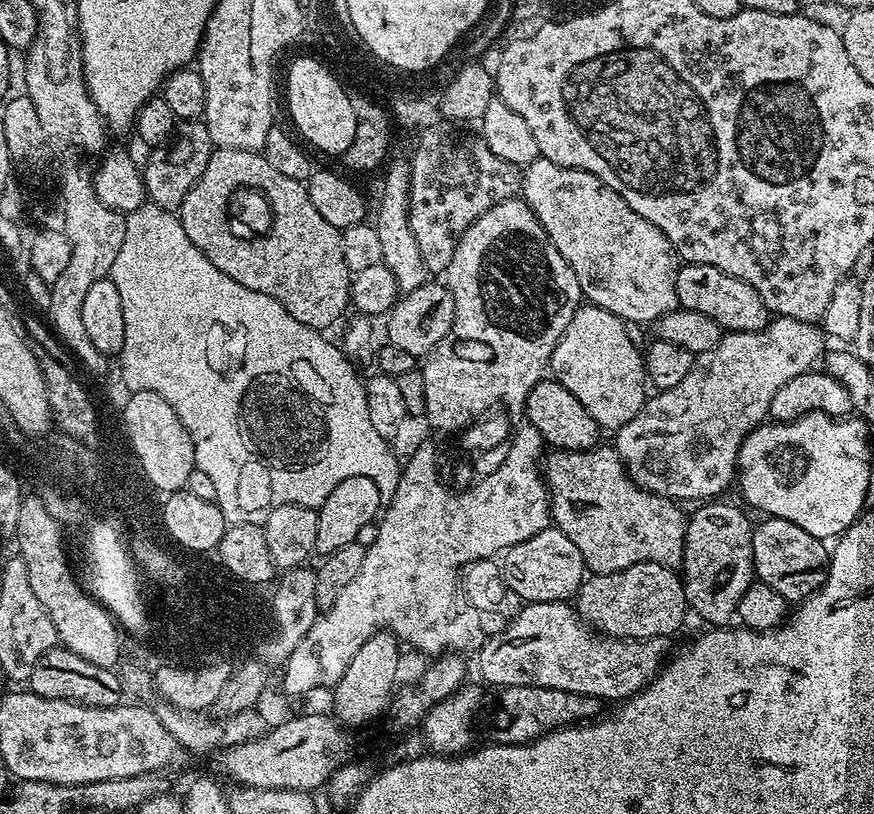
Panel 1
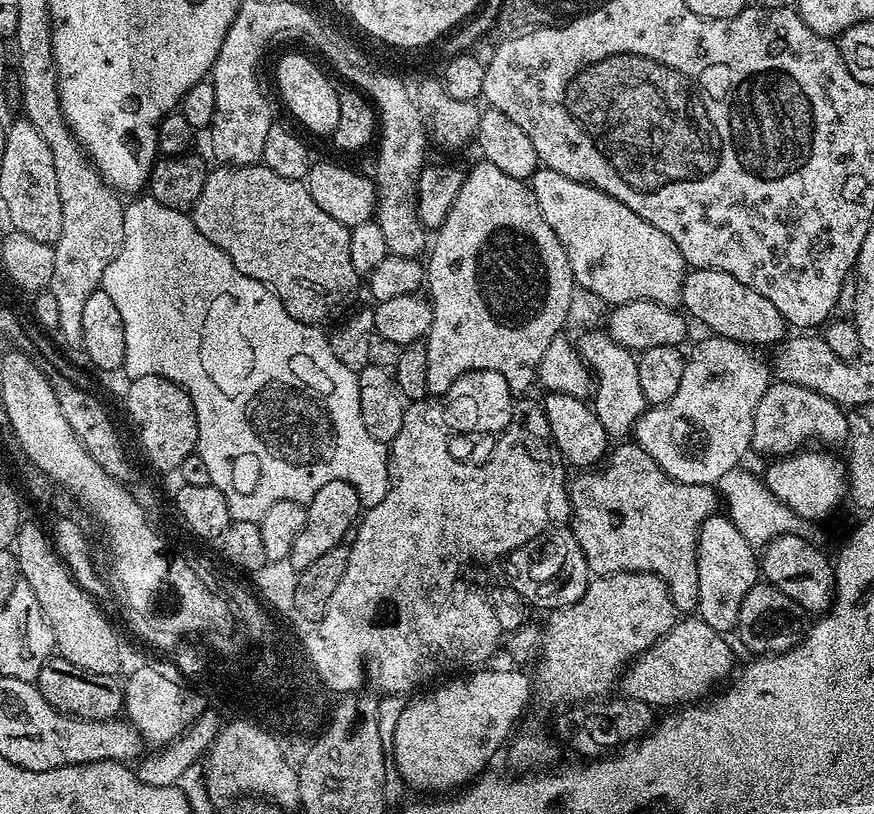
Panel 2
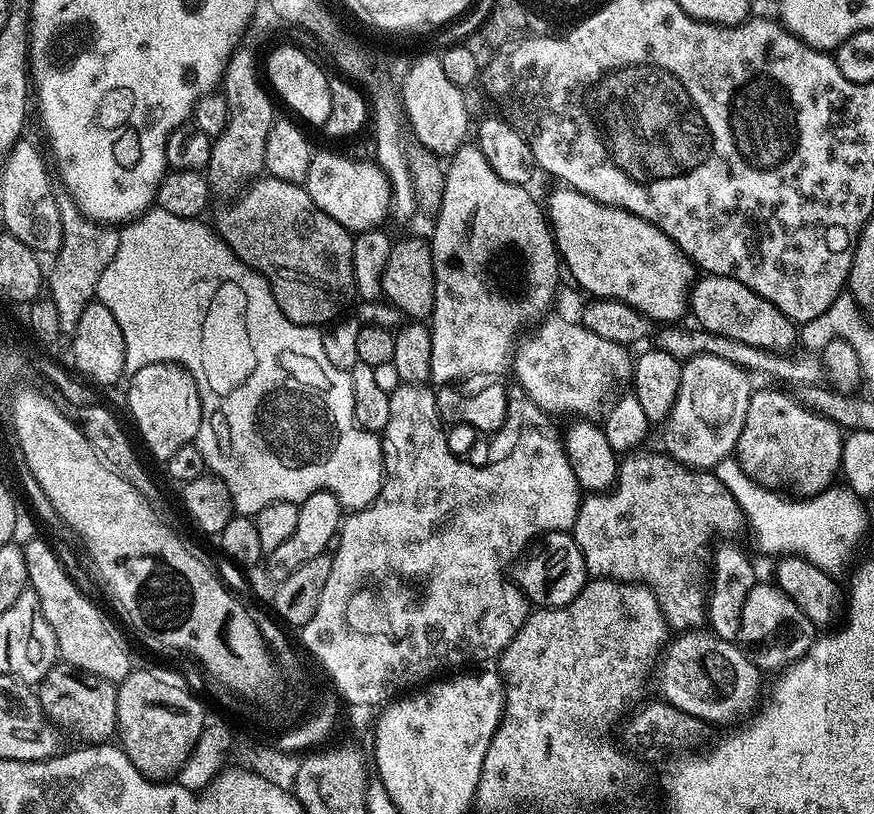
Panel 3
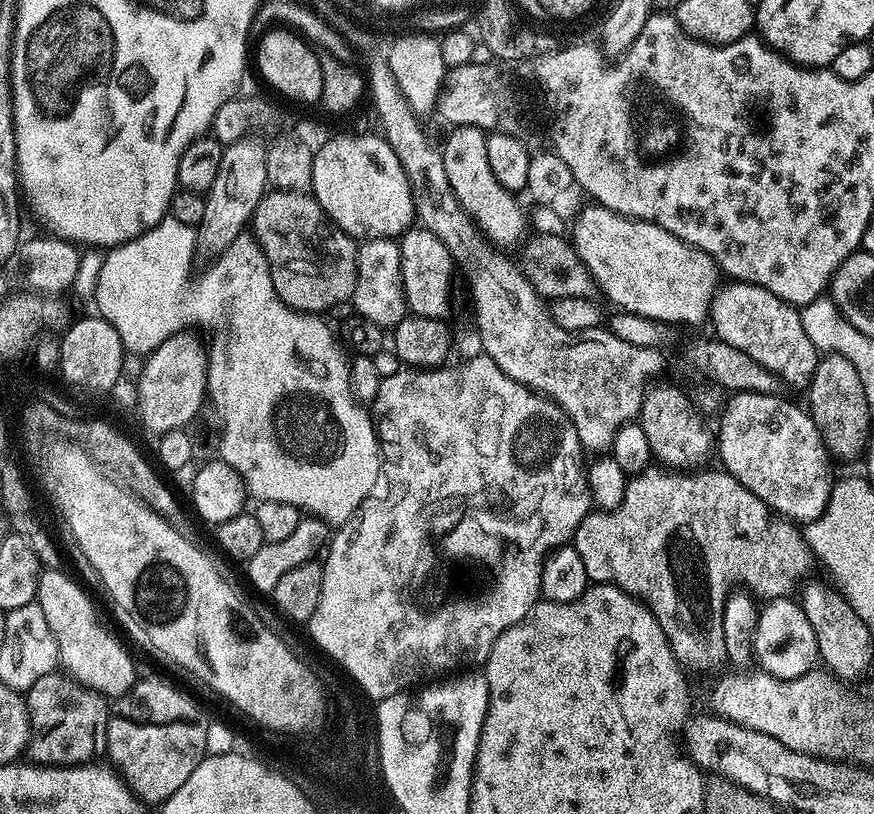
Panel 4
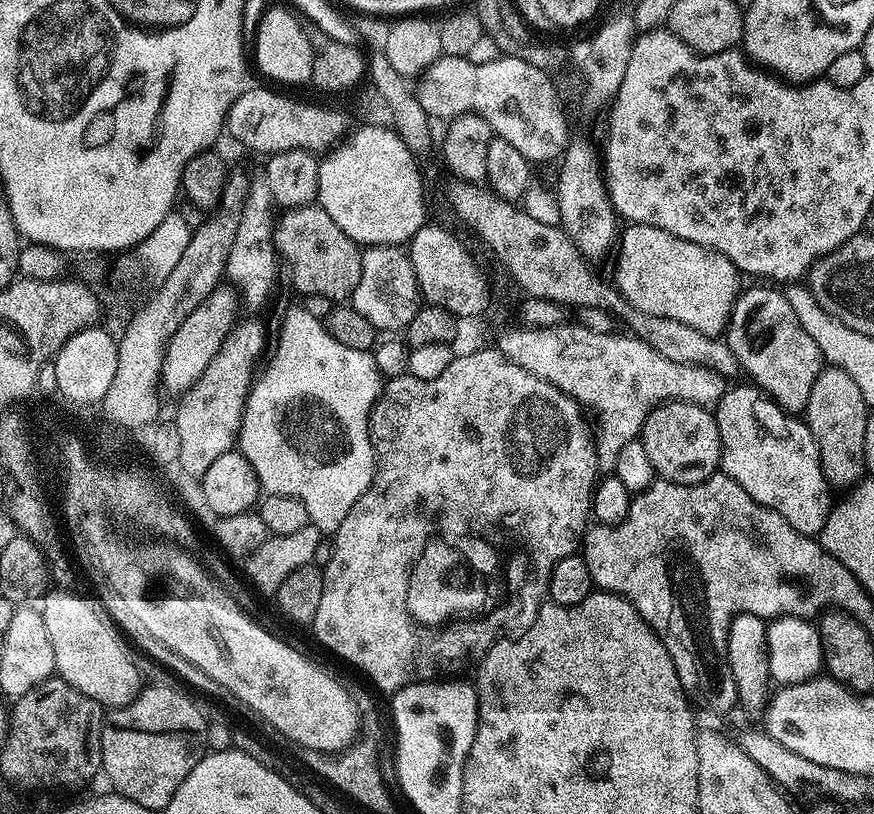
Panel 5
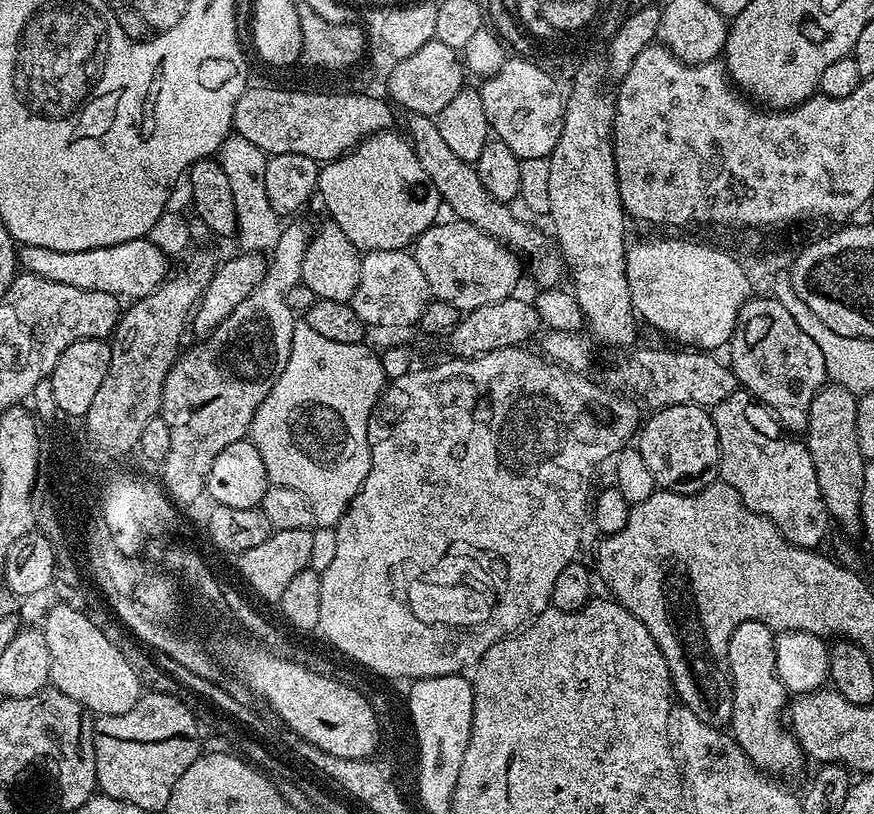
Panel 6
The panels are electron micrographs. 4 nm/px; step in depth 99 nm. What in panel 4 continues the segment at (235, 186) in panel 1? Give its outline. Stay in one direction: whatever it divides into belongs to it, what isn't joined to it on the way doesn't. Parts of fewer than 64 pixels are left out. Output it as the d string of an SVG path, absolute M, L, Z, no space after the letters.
M269 191L258 202L250 232L266 254L274 290L285 306L295 312L328 314L324 312L351 301L356 285L357 241L336 227L315 196Z

